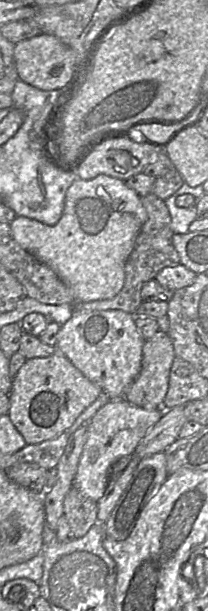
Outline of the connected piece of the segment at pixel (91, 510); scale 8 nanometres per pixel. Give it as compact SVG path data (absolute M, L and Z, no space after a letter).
M70 488L63 506L63 515L70 526L72 539L85 536L97 523L98 502L84 496L77 488Z

